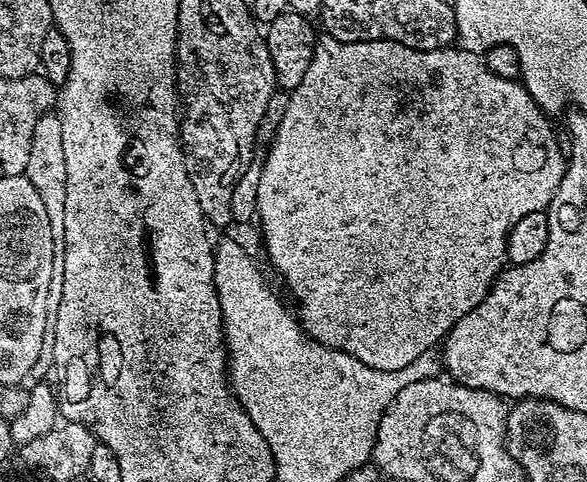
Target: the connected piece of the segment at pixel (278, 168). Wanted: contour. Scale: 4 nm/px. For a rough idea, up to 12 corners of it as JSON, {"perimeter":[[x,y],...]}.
{"perimeter":[[324,34],[255,183],[306,338],[438,348],[565,155],[455,45]]}

